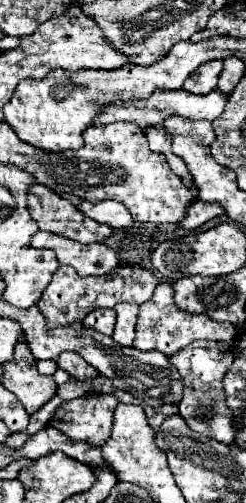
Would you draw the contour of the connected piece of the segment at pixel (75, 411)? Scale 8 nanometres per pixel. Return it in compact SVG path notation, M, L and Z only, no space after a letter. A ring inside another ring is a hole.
M113 394L61 402L55 408L49 426L57 428L75 442L87 442L89 446L103 446L111 434L113 412L117 404L119 400Z

